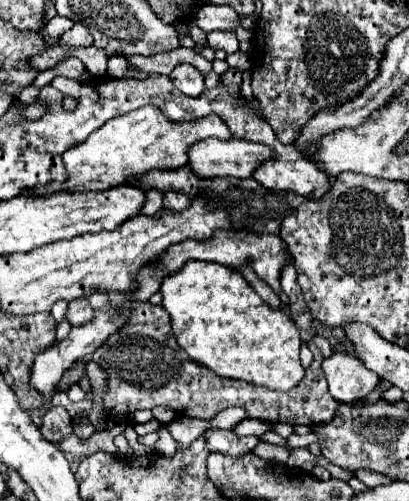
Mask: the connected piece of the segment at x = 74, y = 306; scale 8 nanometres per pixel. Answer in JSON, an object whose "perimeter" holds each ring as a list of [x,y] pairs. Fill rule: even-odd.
{"perimeter":[[[74,301],[68,307],[68,321],[72,325],[80,325],[92,319],[92,307],[88,301]]]}

